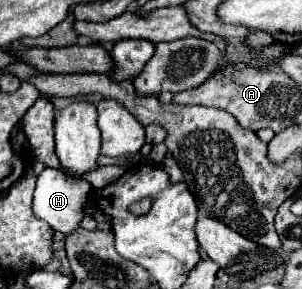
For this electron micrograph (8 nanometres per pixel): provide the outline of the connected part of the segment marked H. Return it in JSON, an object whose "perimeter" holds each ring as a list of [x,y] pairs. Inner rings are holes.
{"perimeter":[[[46,167],[36,181],[36,191],[34,191],[34,201],[32,201],[32,209],[34,215],[42,221],[46,221],[54,231],[58,233],[72,233],[72,229],[76,229],[80,225],[80,207],[84,207],[84,199],[90,193],[90,189],[94,189],[88,181],[80,181],[80,179],[72,179],[66,173],[62,173],[60,169],[50,169]]]}

